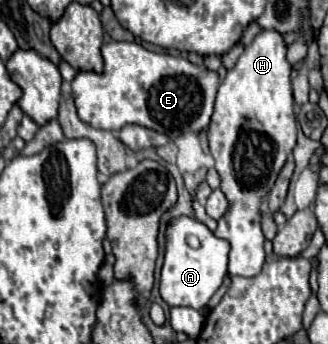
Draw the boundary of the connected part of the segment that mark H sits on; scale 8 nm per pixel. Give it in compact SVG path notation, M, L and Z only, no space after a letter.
M261 31L251 45L245 47L245 53L239 57L237 65L227 71L227 77L221 81L211 123L207 127L209 149L215 159L215 169L219 173L219 189L227 197L229 209L217 221L215 235L227 239L231 245L229 251L229 273L241 277L255 277L265 261L265 237L261 231L261 201L275 185L275 179L285 165L287 155L297 143L297 121L293 113L293 93L291 93L291 63L285 59L283 35L277 31Z

